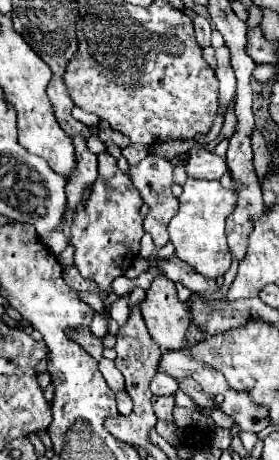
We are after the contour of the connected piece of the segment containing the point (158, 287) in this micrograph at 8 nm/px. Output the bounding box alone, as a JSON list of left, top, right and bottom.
[141,276,189,350]

